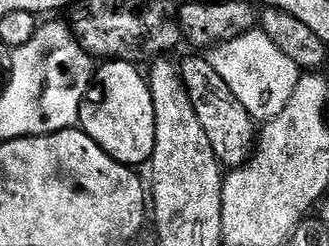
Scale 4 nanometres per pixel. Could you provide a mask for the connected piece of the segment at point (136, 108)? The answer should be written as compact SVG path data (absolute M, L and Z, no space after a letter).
M106 61L96 70L84 99L81 101L79 128L89 135L92 140L122 165L139 167L147 164L155 149L155 107L152 106L152 95L149 80L137 70L133 62Z

